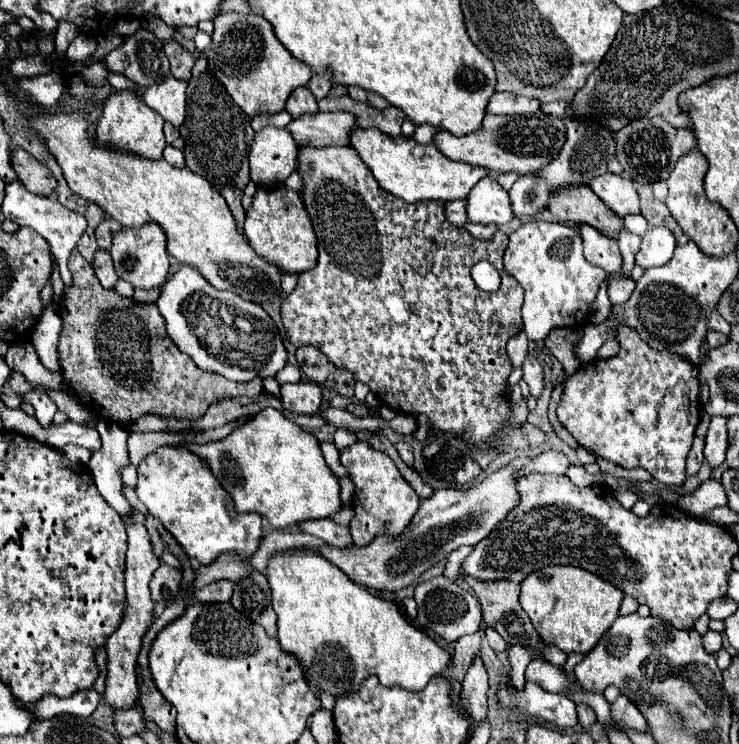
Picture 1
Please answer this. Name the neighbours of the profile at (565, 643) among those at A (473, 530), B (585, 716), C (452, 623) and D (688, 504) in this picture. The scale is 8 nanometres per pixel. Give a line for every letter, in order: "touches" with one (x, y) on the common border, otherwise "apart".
A: apart
B: apart
C: apart
D: apart

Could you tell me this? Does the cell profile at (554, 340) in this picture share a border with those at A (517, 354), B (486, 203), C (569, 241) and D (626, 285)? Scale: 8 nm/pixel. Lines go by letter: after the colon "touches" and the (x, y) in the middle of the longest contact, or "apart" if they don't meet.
A: apart
B: apart
C: touches (560, 327)
D: apart

